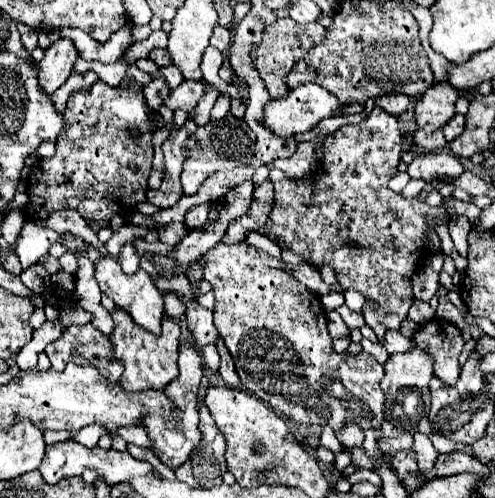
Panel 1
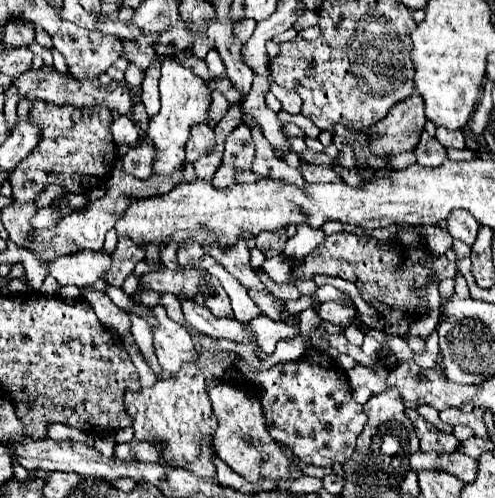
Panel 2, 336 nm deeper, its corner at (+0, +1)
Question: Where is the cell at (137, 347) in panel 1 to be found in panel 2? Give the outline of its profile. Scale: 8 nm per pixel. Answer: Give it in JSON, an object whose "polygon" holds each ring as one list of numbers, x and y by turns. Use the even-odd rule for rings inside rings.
{"polygon":[[186,363,174,377,160,379,148,389,124,393,126,413,134,419,134,437,138,441,164,443,164,459,170,465,184,467,198,477,214,479,216,469,210,461,214,455,212,431,214,419,210,415,210,401,204,389,204,375,194,363]]}

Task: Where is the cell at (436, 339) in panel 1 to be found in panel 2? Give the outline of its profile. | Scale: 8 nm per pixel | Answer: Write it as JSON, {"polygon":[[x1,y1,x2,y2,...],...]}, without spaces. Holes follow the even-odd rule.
{"polygon":[[412,361,400,363,394,371,390,371,388,385,394,385,394,387,400,389,400,395,402,395,404,405,408,409,416,409,420,403,426,403,426,405,434,407,436,411,450,409,450,407,460,407,460,403,468,403,468,399,472,399,472,395,476,395,479,391,479,385,458,385,458,383,452,383,450,379,444,379,444,373,438,367,440,367,440,361,432,369,420,369]]}

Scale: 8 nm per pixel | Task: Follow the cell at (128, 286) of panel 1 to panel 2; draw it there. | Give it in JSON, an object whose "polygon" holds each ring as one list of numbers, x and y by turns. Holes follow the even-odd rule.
{"polygon":[[162,305,148,307,148,313,154,317,156,325,150,327,154,335,154,353,158,363,168,373,178,373,180,367,188,361,198,361,198,353,194,351,194,343,190,333,174,323]]}

